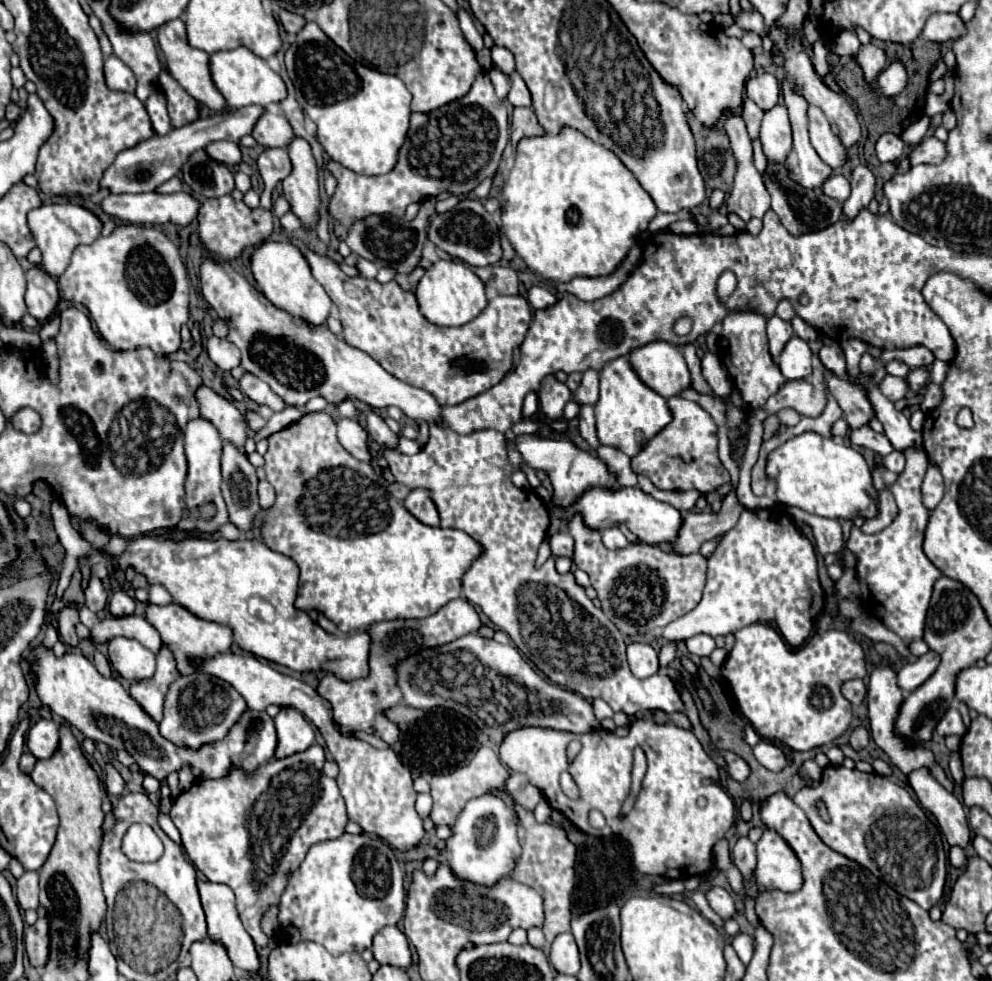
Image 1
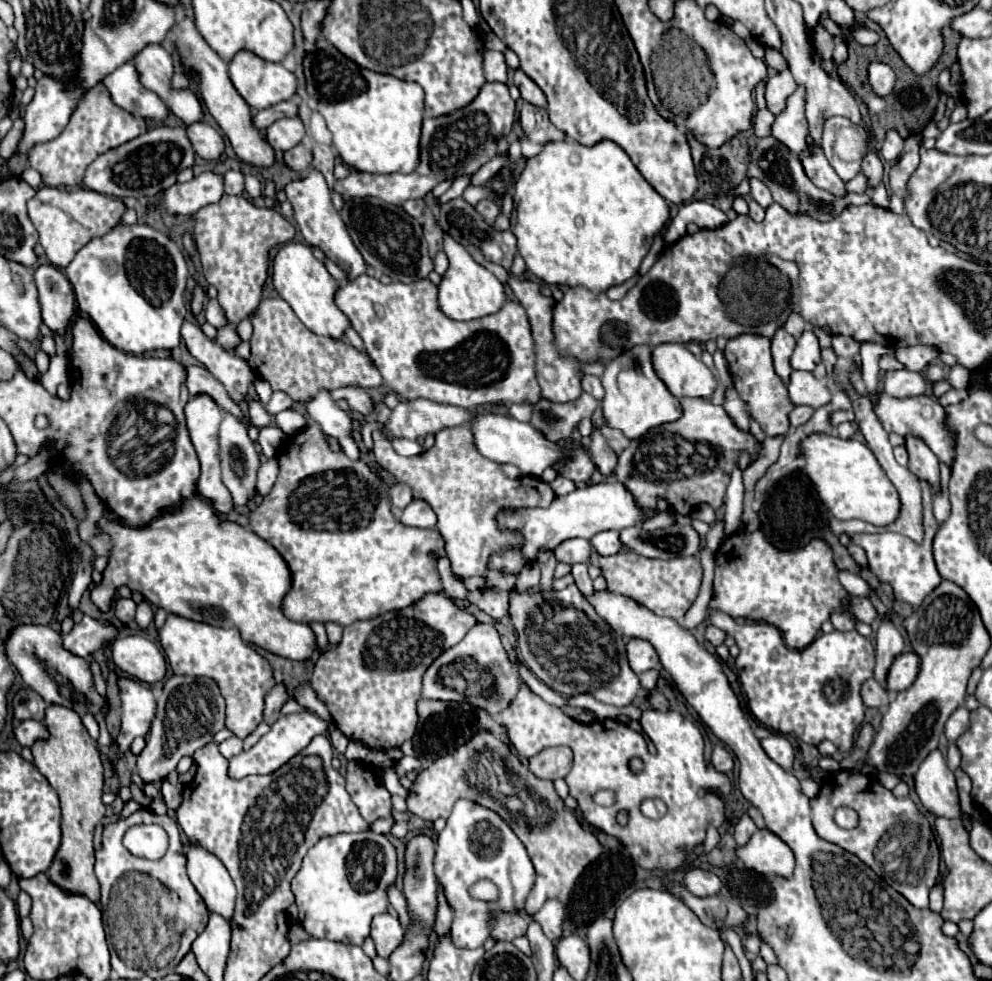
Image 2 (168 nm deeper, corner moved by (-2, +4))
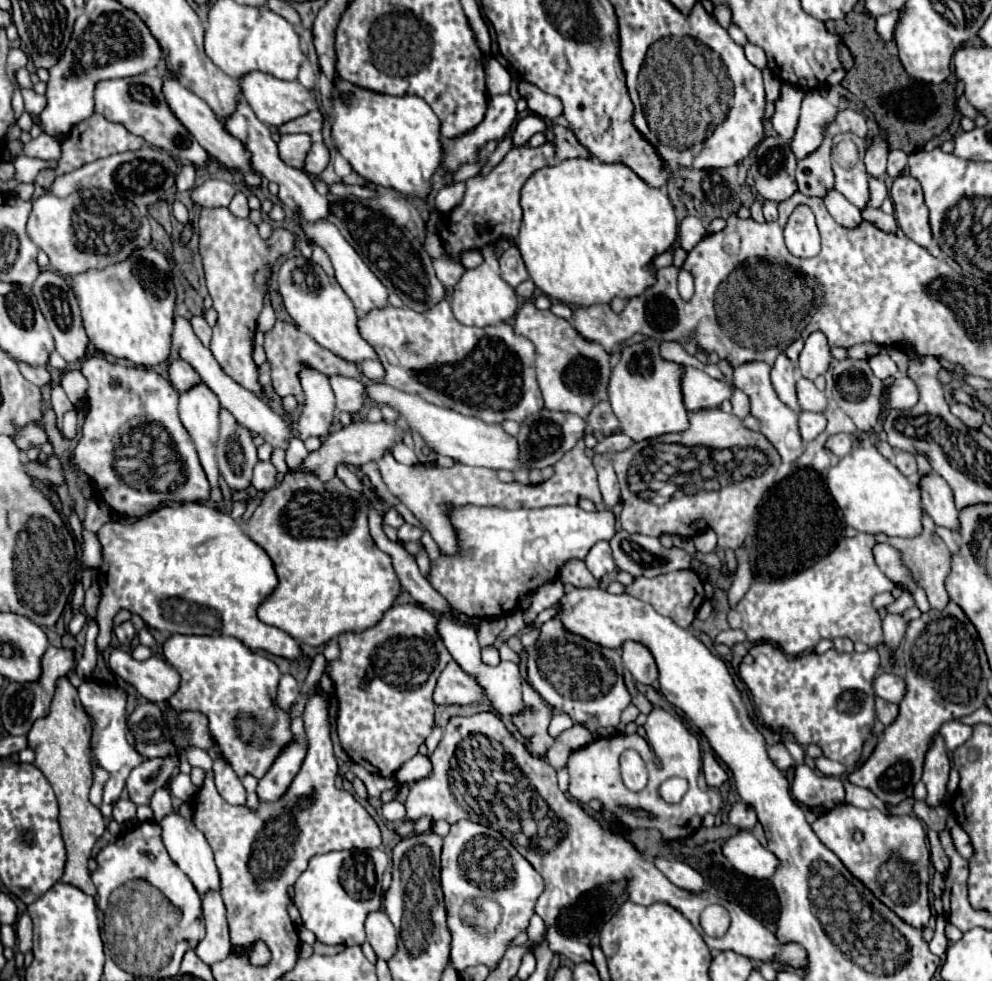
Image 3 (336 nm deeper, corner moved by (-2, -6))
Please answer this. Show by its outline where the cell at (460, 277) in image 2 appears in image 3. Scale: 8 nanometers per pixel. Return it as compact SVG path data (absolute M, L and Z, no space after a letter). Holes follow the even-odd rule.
M489 243L481 249L483 263L474 269L467 269L459 283L453 287L451 295L451 309L453 315L459 323L463 325L475 325L475 327L485 327L485 325L495 325L501 321L513 319L517 311L517 295L515 291L499 277L499 263L495 257L495 245Z

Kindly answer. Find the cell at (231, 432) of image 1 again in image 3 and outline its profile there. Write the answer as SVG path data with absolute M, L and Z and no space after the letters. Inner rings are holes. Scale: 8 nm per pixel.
M177 359L169 365L169 379L179 393L185 393L201 383L197 371L189 363L185 363L183 359Z

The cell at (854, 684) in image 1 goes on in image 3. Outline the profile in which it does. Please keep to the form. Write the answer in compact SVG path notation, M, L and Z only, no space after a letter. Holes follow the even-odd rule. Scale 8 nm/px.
M881 697L875 699L875 715L877 715L877 719L879 719L883 725L889 725L889 723L895 719L897 713L899 713L899 709L897 709L895 703L887 703L887 701L883 701Z

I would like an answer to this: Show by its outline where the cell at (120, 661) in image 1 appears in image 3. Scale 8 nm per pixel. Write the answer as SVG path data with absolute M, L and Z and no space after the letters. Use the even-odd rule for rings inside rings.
M113 649L109 667L125 683L133 685L141 697L153 703L165 703L175 693L175 687L179 687L179 673L159 657L137 661L131 653Z

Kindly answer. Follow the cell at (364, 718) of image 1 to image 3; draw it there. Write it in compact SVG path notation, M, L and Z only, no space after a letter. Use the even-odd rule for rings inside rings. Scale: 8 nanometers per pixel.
M417 603L395 605L391 607L383 619L363 631L363 633L343 633L339 635L341 655L335 661L329 661L325 673L331 677L335 695L339 701L337 709L337 735L343 751L359 765L367 767L367 771L383 777L393 777L395 771L417 755L417 749L423 745L425 737L433 729L433 711L435 703L431 699L437 677L445 669L445 665L453 659L447 651L443 639L437 631L439 615L423 609Z

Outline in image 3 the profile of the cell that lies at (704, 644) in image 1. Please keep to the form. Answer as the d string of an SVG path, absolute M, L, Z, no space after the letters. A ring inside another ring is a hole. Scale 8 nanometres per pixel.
M739 629L721 631L721 633L715 637L715 643L727 645L727 647L733 647L735 643L741 643L741 641L745 641L745 635L743 635L743 631L739 631Z

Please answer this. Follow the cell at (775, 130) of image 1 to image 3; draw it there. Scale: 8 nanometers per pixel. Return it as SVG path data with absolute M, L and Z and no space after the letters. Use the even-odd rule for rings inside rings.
M817 89L807 91L801 105L801 117L795 129L795 135L789 141L791 151L795 153L797 161L805 159L813 153L823 141L823 127L835 117L837 107L831 105Z

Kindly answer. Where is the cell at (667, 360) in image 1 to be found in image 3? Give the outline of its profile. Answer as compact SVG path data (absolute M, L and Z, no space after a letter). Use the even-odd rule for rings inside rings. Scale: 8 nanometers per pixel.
M683 367L681 393L687 411L699 411L709 407L719 407L731 397L731 385L709 377L705 371L695 367Z

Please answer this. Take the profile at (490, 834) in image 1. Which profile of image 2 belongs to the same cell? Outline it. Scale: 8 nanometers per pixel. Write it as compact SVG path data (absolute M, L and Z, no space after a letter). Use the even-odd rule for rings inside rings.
M465 799L455 803L451 817L447 819L447 827L437 835L435 873L443 885L447 903L455 913L451 925L451 941L453 945L465 949L483 947L483 943L489 939L493 911L523 911L527 893L535 885L533 863L525 851L525 845L511 831L511 827L495 811ZM479 879L489 879L499 887L499 899L495 903L477 907L477 901L469 897L469 887Z

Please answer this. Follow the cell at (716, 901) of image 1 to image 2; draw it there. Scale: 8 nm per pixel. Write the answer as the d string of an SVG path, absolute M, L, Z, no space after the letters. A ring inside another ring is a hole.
M691 867L685 877L683 877L687 889L693 893L693 895L699 895L699 897L709 897L709 895L715 895L721 891L721 881L715 873L711 871L703 871L699 867Z

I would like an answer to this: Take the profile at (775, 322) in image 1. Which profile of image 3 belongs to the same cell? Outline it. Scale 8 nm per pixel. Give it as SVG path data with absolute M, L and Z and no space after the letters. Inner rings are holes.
M781 353L775 359L775 365L771 369L771 383L773 383L779 399L787 407L791 407L793 411L799 413L801 409L799 409L799 403L795 397L795 363L785 353Z

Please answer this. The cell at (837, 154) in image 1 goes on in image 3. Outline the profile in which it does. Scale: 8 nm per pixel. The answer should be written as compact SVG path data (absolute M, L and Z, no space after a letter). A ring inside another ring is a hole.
M833 171L835 173L835 189L843 193L853 205L863 209L867 205L867 171L859 173L845 173L845 171Z

